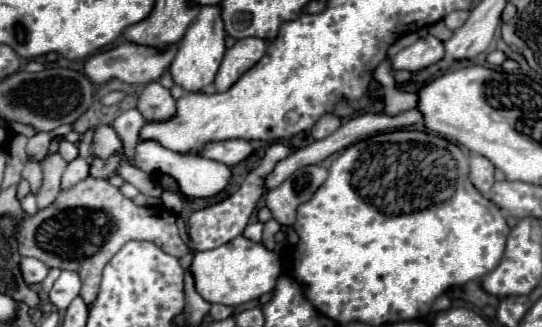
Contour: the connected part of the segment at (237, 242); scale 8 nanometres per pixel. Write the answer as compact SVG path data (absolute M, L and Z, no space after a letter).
M243 235L209 251L193 251L193 261L191 261L191 275L195 279L197 293L209 303L219 303L229 307L237 307L241 303L247 303L251 299L257 299L273 291L279 273L281 273L281 263L277 253L267 251L261 243L253 243Z

